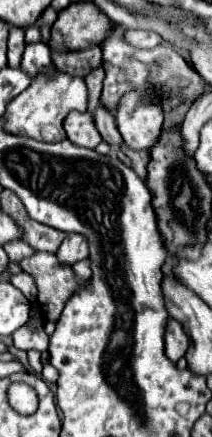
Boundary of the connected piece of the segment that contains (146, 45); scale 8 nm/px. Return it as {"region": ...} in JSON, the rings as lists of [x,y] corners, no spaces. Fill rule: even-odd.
{"region":[[[129,29],[129,31],[125,31],[125,41],[127,41],[131,47],[137,47],[137,49],[153,49],[153,47],[157,47],[163,39],[161,39],[161,35],[157,35],[157,33],[153,33],[153,31]]]}

